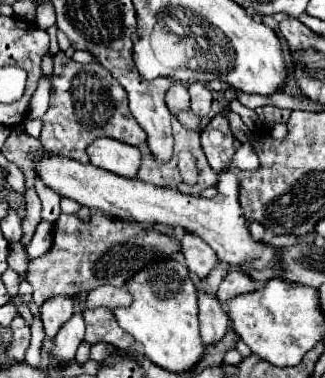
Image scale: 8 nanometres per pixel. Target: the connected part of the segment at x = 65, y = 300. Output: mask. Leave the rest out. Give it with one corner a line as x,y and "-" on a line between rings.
55,296
51,300
45,300
41,306
41,320
45,326
45,332
49,336
55,336
61,324
65,324
73,314
71,298
69,296

